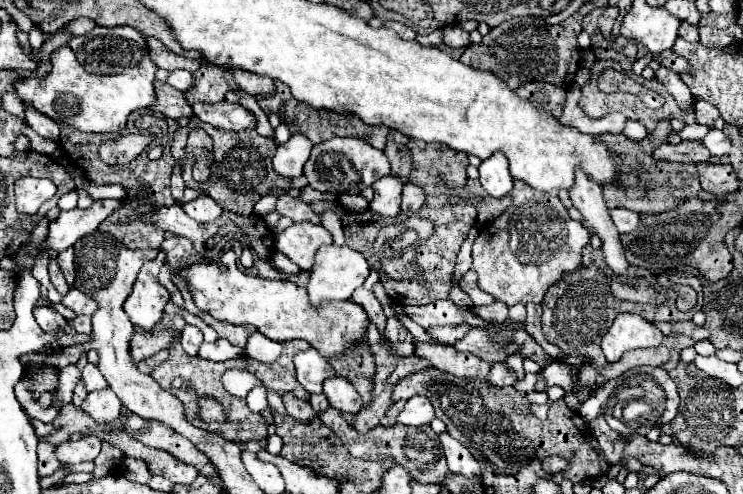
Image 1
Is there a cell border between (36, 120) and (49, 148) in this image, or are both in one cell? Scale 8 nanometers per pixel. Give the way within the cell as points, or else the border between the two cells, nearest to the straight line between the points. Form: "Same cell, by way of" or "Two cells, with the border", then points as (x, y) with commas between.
Two cells, with the border (28, 125), (31, 128), (33, 128), (33, 130), (35, 130), (37, 134), (40, 134), (41, 136), (47, 139), (51, 139), (57, 142)

